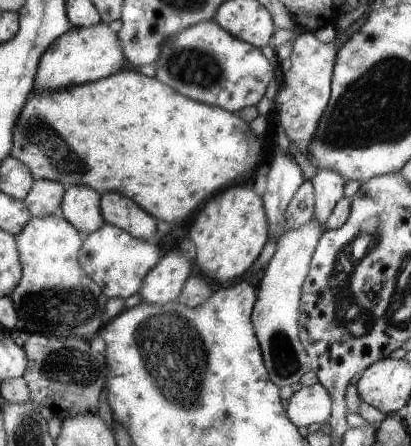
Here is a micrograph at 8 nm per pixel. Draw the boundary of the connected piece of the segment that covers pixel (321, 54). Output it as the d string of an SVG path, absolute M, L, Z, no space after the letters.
M305 31L298 34L298 39L294 41L289 55L290 68L283 72L284 87L291 89L292 94L288 101L278 105L278 123L284 129L289 143L305 155L329 100L334 58L338 51L336 42L340 33L335 31L335 34L333 41L326 44L320 42L313 32Z

